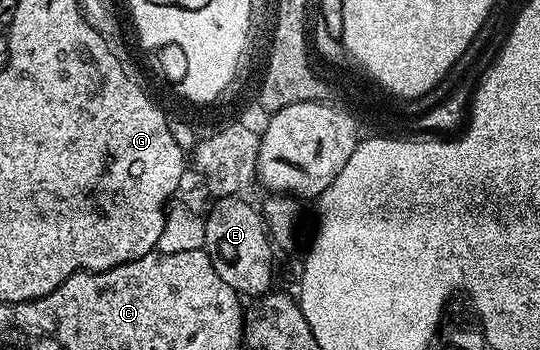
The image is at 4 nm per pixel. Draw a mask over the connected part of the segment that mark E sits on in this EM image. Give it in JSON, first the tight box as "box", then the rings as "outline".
{"box":[204,195,274,298],"outline":[[[237,195],[224,196],[213,201],[214,209],[206,216],[204,250],[216,274],[220,274],[220,278],[224,278],[224,282],[228,282],[234,292],[243,297],[257,298],[271,287],[270,279],[274,276],[274,256],[270,253],[271,236],[266,231],[261,211],[242,199],[241,195]]]}

